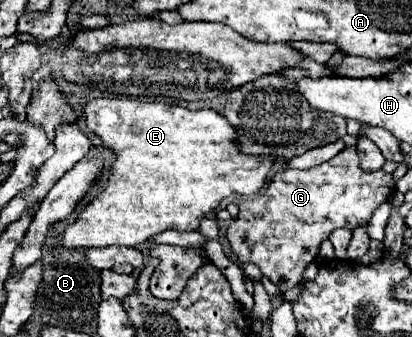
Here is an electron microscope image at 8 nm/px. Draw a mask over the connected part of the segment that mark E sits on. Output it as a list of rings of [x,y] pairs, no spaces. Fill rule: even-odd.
[[[114,97],[114,98],[96,98],[96,100],[90,100],[86,106],[84,106],[84,112],[86,112],[86,124],[88,128],[98,134],[102,138],[102,142],[112,148],[116,152],[116,162],[114,162],[114,168],[108,176],[108,186],[102,194],[98,194],[88,206],[84,206],[84,210],[78,214],[78,220],[74,224],[70,224],[64,232],[64,238],[62,238],[62,244],[66,248],[104,248],[104,246],[112,246],[112,244],[118,244],[118,246],[140,246],[144,242],[148,242],[152,236],[164,232],[164,230],[200,230],[200,220],[204,216],[208,216],[210,212],[214,212],[220,202],[224,198],[228,198],[230,194],[244,194],[244,196],[254,196],[262,190],[262,186],[266,184],[266,176],[270,172],[270,168],[274,166],[276,162],[276,156],[272,154],[264,154],[264,156],[252,156],[252,154],[244,154],[238,150],[236,146],[236,130],[232,128],[232,124],[228,120],[224,120],[222,114],[218,114],[216,110],[212,108],[204,108],[204,110],[188,110],[188,108],[182,108],[178,104],[168,104],[166,102],[146,102],[139,98],[131,97]]]

